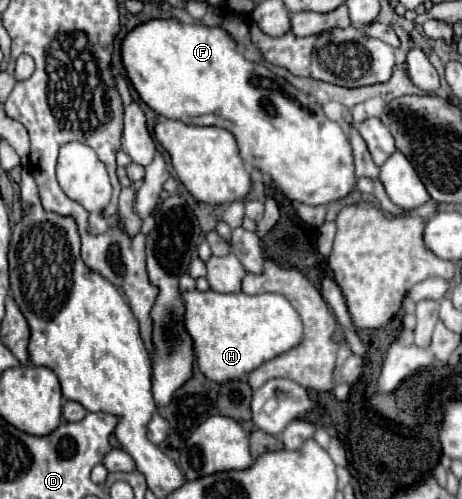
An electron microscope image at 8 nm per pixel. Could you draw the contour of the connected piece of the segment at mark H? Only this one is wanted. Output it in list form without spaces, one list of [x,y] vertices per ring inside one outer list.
[[[183,290],[181,296],[185,300],[185,330],[193,338],[193,352],[199,370],[213,382],[243,378],[245,374],[249,374],[249,370],[261,366],[261,362],[267,362],[269,358],[275,358],[277,354],[283,354],[285,350],[297,346],[297,342],[301,342],[301,318],[281,294],[263,292],[249,296],[245,292],[221,294],[215,290]]]

